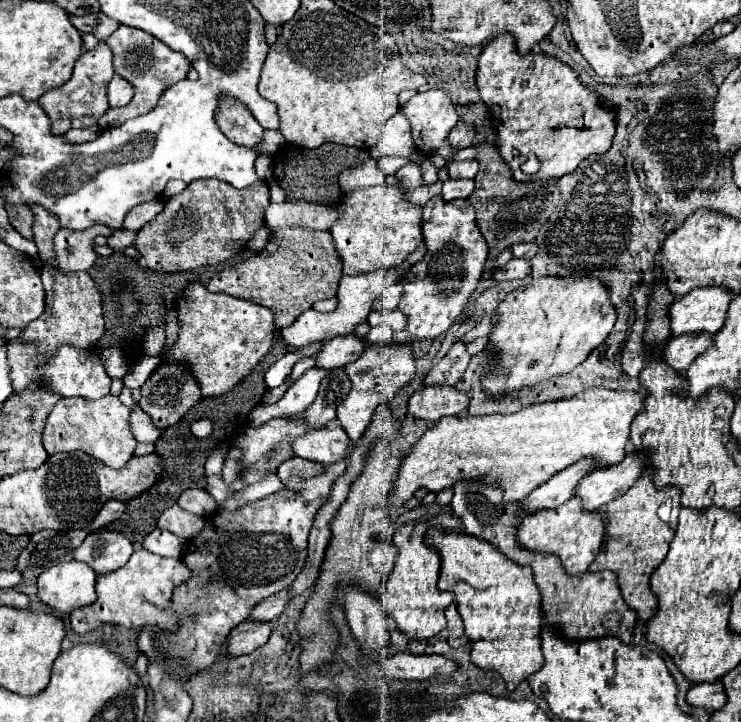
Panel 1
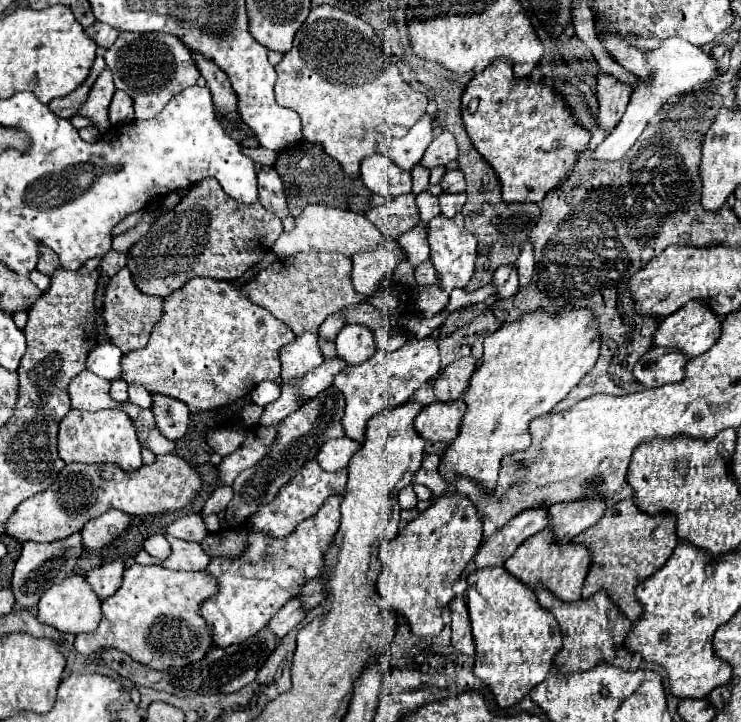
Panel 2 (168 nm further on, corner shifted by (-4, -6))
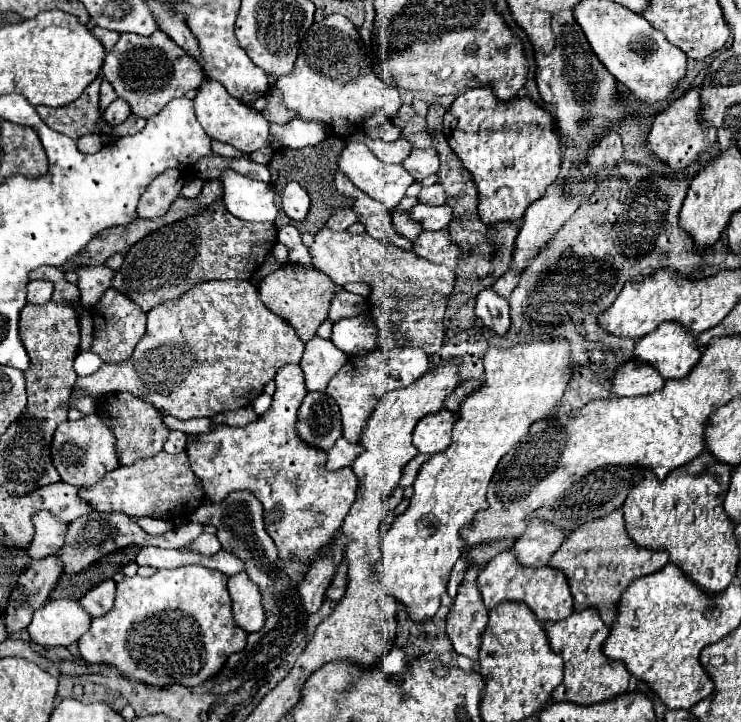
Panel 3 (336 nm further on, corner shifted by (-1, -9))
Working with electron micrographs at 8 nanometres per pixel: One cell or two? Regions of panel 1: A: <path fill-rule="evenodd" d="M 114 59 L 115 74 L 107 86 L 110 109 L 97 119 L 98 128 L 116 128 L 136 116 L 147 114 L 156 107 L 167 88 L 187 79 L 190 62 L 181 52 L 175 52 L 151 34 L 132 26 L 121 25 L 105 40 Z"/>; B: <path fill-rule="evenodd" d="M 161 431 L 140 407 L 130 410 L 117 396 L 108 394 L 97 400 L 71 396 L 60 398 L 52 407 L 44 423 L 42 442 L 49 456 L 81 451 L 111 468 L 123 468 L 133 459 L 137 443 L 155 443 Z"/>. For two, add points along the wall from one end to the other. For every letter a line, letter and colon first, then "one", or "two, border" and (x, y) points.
A: two, border (115, 74), (121, 75), (132, 86), (133, 96), (124, 105), (110, 107)
B: two, border (131, 410), (130, 431), (137, 442)

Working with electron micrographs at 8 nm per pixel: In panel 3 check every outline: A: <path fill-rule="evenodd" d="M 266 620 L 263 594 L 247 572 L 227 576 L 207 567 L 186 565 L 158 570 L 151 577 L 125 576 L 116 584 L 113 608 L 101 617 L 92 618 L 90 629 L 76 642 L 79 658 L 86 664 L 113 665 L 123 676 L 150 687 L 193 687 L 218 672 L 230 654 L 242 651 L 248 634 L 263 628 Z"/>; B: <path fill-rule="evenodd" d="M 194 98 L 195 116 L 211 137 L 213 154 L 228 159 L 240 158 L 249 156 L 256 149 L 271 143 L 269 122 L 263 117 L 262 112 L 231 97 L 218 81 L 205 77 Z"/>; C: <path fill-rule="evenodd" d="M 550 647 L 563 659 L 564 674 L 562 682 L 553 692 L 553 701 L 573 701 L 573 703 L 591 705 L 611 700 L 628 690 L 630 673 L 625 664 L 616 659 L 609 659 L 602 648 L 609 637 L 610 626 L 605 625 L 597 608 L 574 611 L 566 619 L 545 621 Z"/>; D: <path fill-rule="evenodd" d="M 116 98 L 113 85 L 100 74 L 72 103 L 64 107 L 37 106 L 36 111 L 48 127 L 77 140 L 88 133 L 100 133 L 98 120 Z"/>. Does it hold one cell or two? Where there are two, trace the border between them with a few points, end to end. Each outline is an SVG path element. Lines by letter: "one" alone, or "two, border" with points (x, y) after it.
A: two, border (229, 576), (226, 588), (231, 602), (232, 621), (247, 634)
B: two, border (212, 140), (227, 142), (246, 155)
C: one
D: two, border (103, 79), (100, 82), (97, 103), (101, 114)

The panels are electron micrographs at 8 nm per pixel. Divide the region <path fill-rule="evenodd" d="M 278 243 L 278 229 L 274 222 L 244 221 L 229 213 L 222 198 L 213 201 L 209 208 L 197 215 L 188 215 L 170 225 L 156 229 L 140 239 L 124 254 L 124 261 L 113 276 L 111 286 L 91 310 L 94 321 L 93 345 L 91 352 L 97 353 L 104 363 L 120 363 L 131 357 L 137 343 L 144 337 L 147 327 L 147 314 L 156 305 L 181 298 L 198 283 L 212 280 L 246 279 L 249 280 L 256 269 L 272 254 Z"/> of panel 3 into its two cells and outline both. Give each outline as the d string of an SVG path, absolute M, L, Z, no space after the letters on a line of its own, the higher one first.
M222 198L213 201L209 208L197 215L188 215L170 225L156 229L150 235L140 239L124 254L124 261L113 276L110 287L127 295L146 314L156 305L181 298L198 283L212 280L246 279L249 280L256 269L272 254L278 243L278 229L274 222L244 221L229 213Z
M108 287L103 296L91 310L94 321L93 345L91 352L97 353L104 363L120 363L131 357L137 343L144 337L147 327L147 314L134 304L127 295L113 287Z

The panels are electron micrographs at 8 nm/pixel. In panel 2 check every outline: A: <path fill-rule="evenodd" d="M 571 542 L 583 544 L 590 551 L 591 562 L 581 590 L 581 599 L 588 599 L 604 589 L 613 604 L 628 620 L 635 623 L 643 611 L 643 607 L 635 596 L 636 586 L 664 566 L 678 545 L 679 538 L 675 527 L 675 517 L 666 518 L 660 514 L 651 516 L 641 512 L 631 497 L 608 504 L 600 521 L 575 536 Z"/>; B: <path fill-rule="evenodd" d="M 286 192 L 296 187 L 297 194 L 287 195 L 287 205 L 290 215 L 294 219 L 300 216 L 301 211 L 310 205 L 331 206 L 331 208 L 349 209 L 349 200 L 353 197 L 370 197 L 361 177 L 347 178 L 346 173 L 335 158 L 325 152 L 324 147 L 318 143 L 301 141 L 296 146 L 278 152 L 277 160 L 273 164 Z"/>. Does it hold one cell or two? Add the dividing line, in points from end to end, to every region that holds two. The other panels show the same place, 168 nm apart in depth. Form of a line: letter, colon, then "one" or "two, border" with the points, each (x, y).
A: one
B: one

